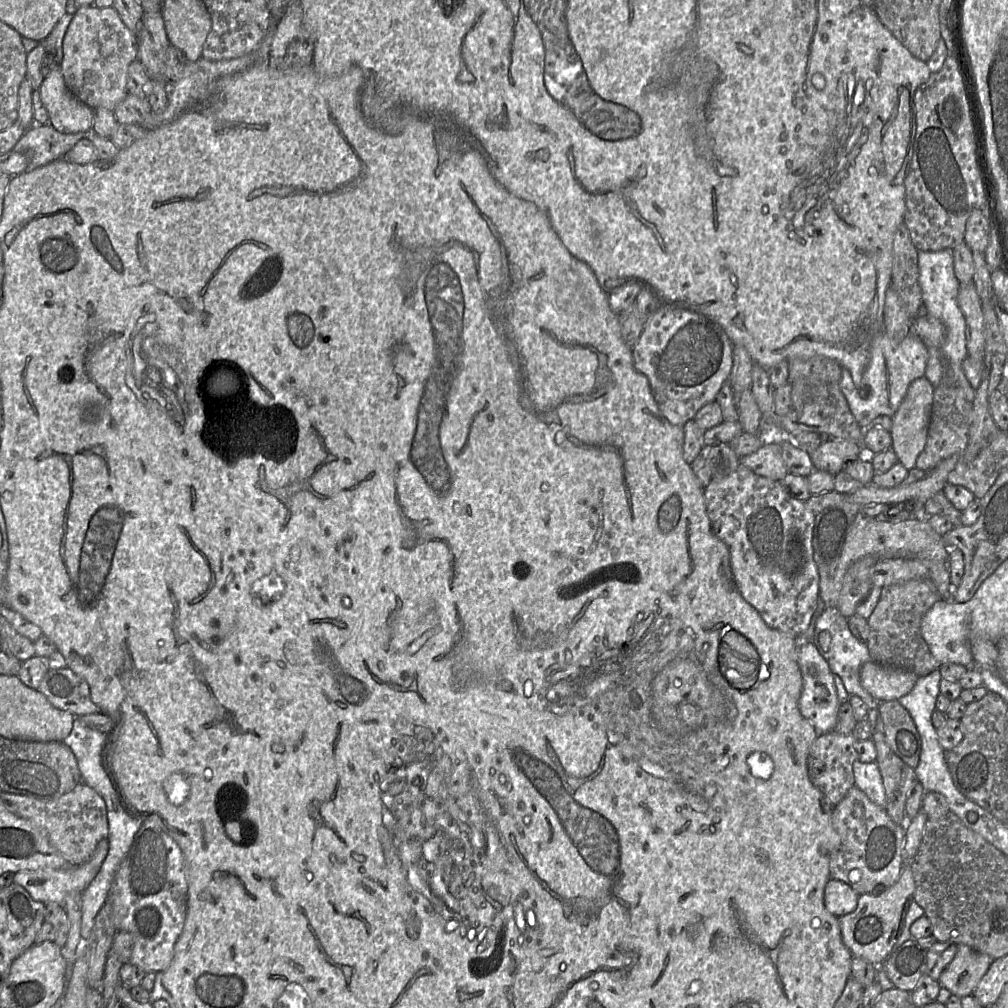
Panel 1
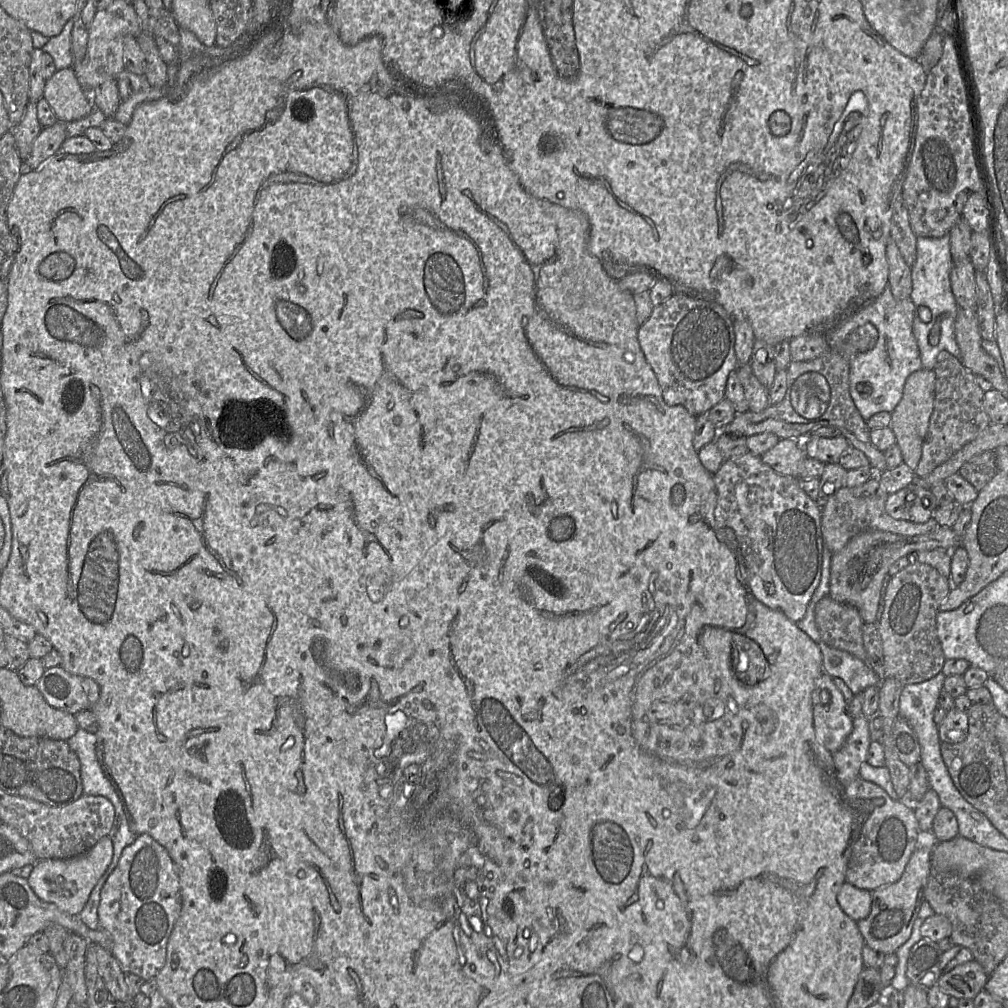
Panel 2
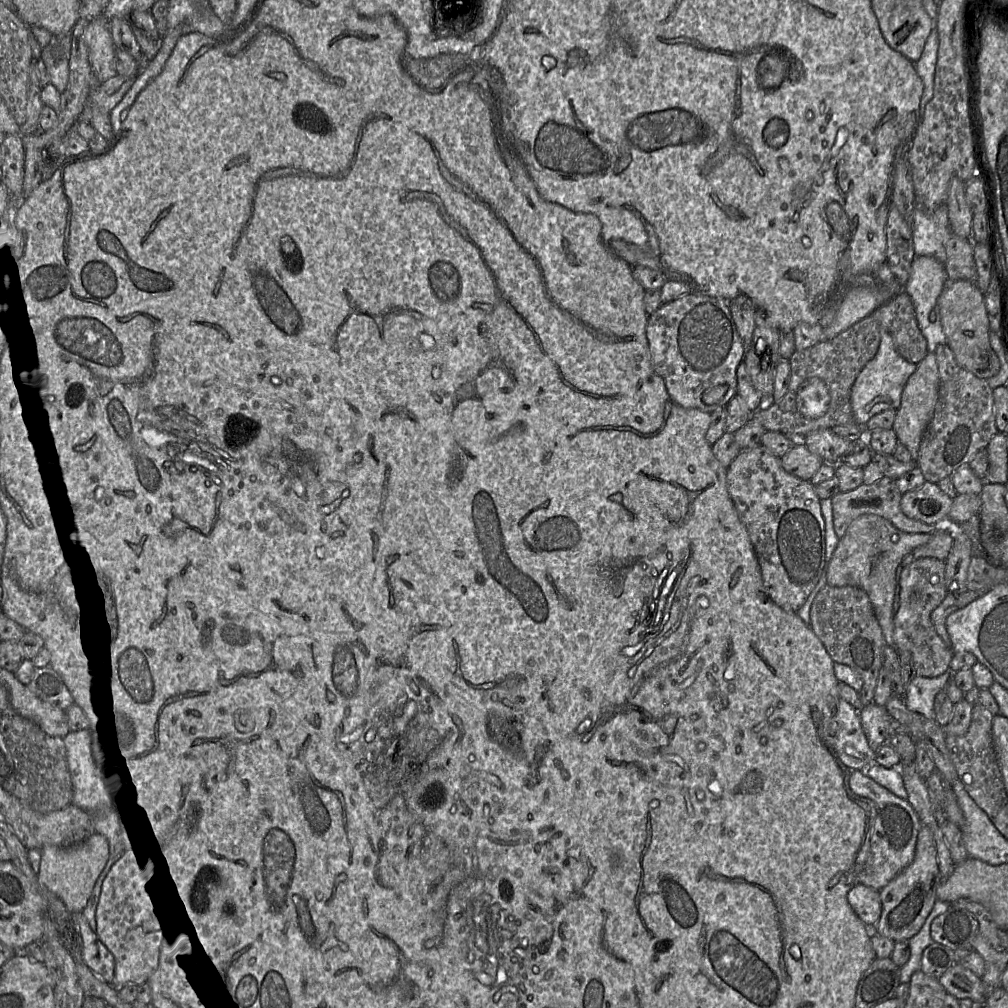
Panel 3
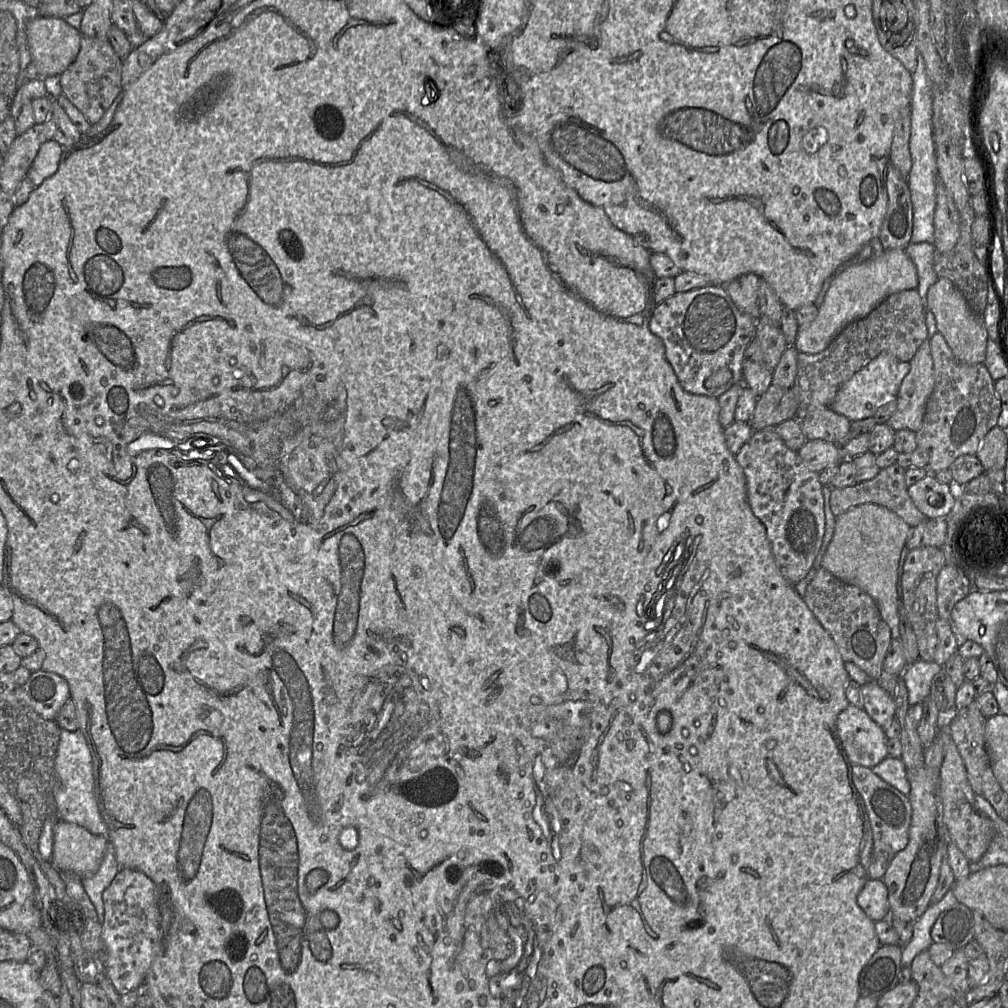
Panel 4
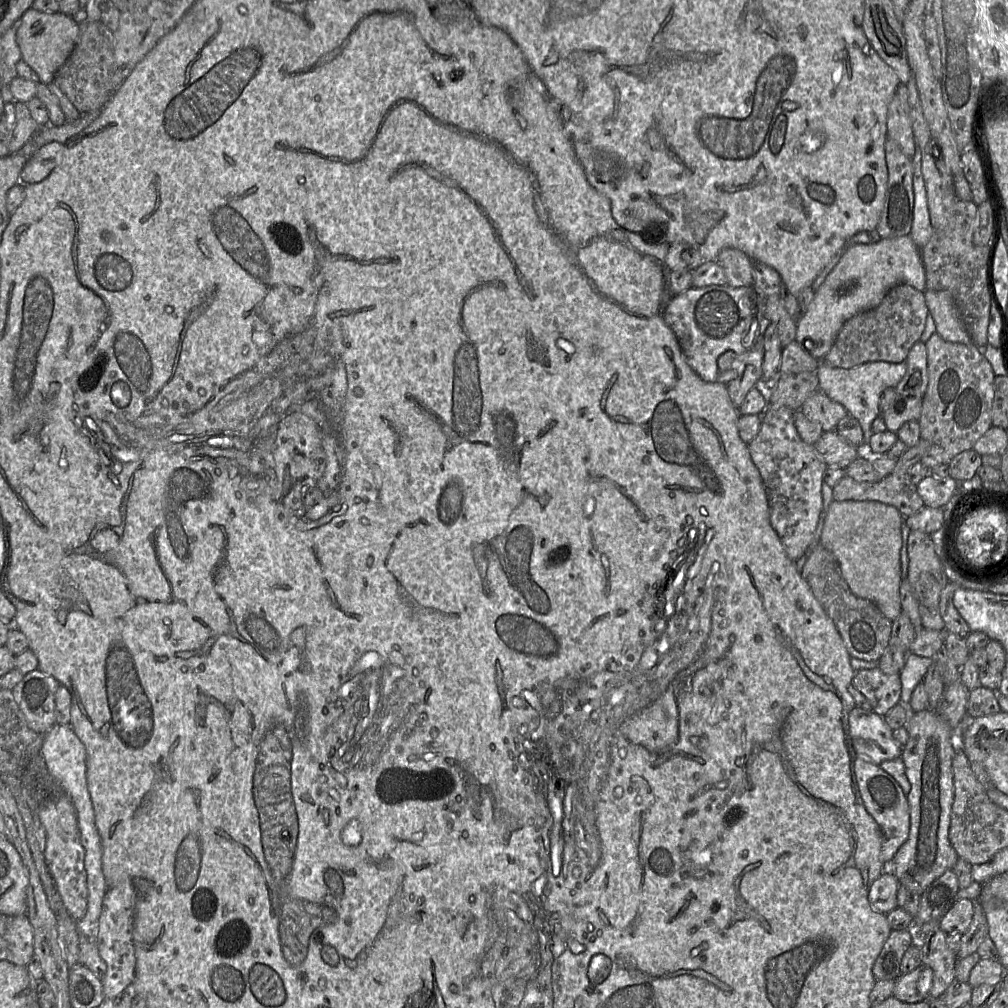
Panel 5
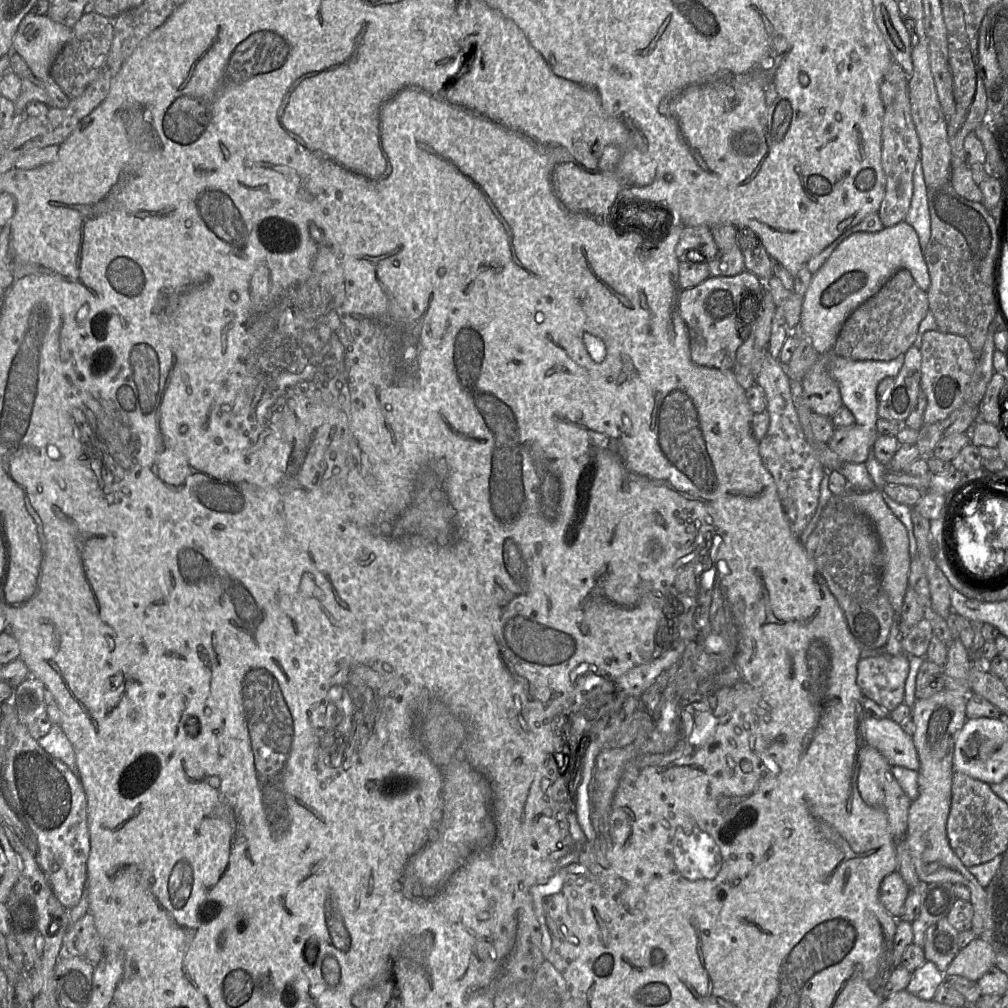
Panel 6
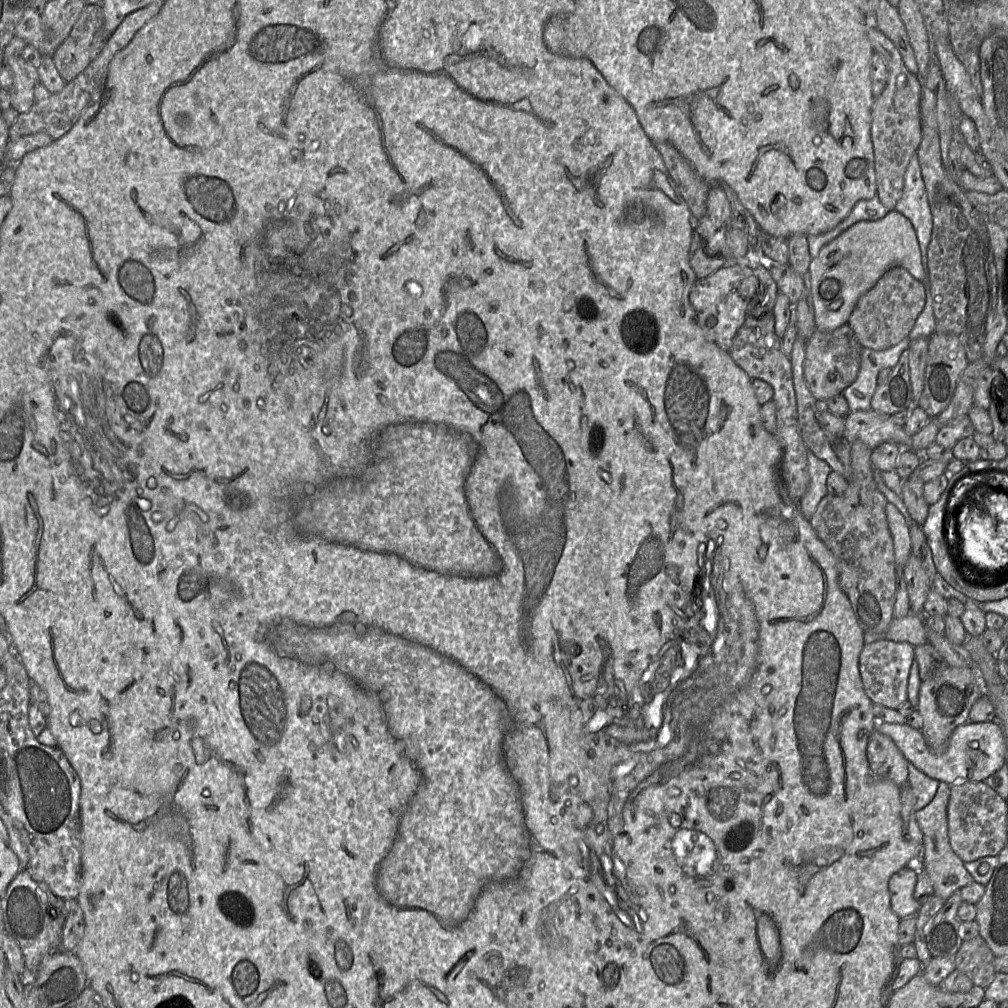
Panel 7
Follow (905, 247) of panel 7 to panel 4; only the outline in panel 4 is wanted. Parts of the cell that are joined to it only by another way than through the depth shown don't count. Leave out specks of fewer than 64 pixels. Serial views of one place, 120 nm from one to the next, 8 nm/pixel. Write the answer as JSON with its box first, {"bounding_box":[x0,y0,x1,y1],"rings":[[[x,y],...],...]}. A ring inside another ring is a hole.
{"bounding_box":[794,249,917,354],"rings":[[[905,249],[885,250],[882,255],[862,263],[845,262],[830,278],[824,301],[817,317],[808,327],[799,328],[794,347],[798,352],[817,354],[849,324],[868,316],[890,295],[909,289],[917,289],[917,268]]]}

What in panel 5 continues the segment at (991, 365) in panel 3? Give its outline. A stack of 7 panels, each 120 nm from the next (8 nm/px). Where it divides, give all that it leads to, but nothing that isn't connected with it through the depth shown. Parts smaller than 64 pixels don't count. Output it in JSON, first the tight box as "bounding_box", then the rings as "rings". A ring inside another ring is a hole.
{"bounding_box":[924,289,972,344],"rings":[[[929,289],[924,293],[927,307],[935,321],[936,332],[946,341],[972,344],[952,294],[946,290]]]}

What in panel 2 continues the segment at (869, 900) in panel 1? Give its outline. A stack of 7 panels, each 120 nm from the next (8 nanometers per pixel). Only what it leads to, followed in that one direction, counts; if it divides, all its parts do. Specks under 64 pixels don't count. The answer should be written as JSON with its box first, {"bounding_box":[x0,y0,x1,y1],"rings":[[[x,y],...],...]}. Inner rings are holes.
{"bounding_box":[857,845,933,955],"rings":[[[917,845],[900,879],[871,891],[870,914],[857,921],[865,945],[885,955],[895,953],[911,936],[922,903],[924,891],[931,875],[931,854],[933,849]]]}

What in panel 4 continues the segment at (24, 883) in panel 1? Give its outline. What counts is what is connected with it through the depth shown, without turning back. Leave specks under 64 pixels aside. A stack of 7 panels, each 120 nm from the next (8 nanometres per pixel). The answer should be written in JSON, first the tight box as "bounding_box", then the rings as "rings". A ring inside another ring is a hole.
{"bounding_box":[51,820,106,879],"rings":[[[59,820],[54,826],[51,863],[60,871],[83,879],[99,867],[106,841],[79,825]]]}

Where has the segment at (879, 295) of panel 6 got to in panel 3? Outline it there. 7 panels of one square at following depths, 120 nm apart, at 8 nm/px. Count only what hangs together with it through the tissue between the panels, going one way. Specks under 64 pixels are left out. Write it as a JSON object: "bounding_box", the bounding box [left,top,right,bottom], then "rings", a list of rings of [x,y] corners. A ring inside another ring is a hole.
{"bounding_box":[752,289,928,437],"rings":[[[903,289],[902,292],[897,294],[891,300],[889,300],[885,304],[881,305],[880,307],[875,309],[871,314],[869,314],[867,317],[865,317],[862,320],[860,320],[859,322],[855,323],[854,325],[852,325],[851,327],[849,327],[845,331],[841,332],[840,334],[838,334],[834,338],[829,339],[829,340],[824,340],[824,341],[819,342],[816,345],[811,346],[809,348],[806,348],[804,350],[795,350],[789,359],[790,382],[789,382],[787,392],[778,401],[772,400],[772,396],[771,396],[771,399],[769,401],[765,401],[765,403],[762,404],[762,407],[760,407],[758,410],[752,412],[752,417],[754,417],[754,419],[757,419],[763,425],[763,427],[766,429],[766,431],[780,431],[785,435],[789,435],[790,437],[806,436],[807,434],[814,432],[816,430],[832,428],[832,427],[837,426],[837,425],[856,423],[854,420],[852,407],[851,407],[851,403],[850,403],[851,387],[852,387],[857,375],[862,370],[862,368],[876,355],[876,353],[879,349],[882,332],[888,332],[891,335],[895,350],[904,359],[906,359],[909,362],[912,362],[914,364],[919,363],[926,356],[926,354],[928,352],[927,351],[927,341],[918,327],[913,302],[911,300],[911,297]]]}

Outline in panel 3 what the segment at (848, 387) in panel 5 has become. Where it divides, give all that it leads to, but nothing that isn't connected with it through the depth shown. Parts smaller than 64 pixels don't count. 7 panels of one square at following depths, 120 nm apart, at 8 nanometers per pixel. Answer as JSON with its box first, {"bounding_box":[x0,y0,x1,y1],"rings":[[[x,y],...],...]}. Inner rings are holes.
{"bounding_box":[850,332,917,424],"rings":[[[882,332],[876,355],[862,368],[851,387],[850,403],[855,422],[866,424],[872,416],[884,410],[897,410],[903,388],[916,367],[917,364],[907,361],[895,350],[891,335]]]}

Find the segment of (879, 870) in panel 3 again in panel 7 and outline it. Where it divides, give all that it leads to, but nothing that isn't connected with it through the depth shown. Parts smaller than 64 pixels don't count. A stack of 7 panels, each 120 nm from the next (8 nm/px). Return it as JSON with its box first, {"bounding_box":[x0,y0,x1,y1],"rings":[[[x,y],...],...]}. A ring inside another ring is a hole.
{"bounding_box":[867,730,908,787],"rings":[[[874,730],[867,745],[867,759],[872,775],[887,778],[899,787],[907,783],[908,760],[890,737]]]}

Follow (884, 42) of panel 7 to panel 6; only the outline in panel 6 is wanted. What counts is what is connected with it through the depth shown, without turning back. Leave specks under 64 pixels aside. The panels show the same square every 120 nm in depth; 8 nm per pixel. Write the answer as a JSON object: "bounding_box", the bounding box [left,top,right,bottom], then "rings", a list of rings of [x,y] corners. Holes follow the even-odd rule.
{"bounding_box":[878,87,920,227],"rings":[[[908,87],[898,91],[893,102],[885,107],[881,138],[886,191],[878,214],[884,227],[891,227],[905,221],[908,214],[913,196],[913,172],[920,153],[920,141],[911,115]]]}

